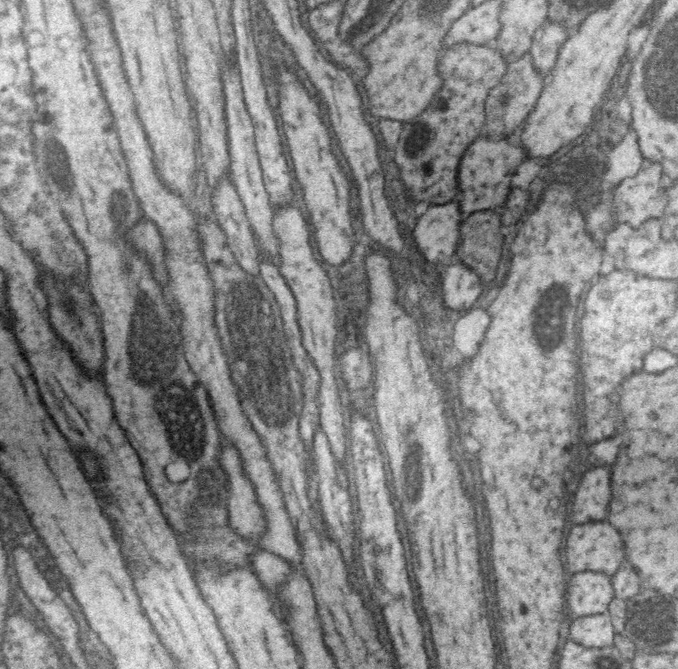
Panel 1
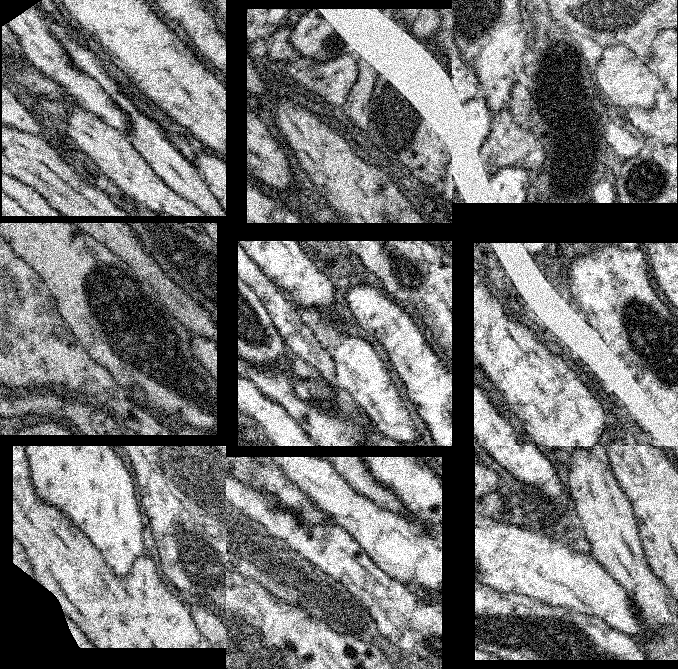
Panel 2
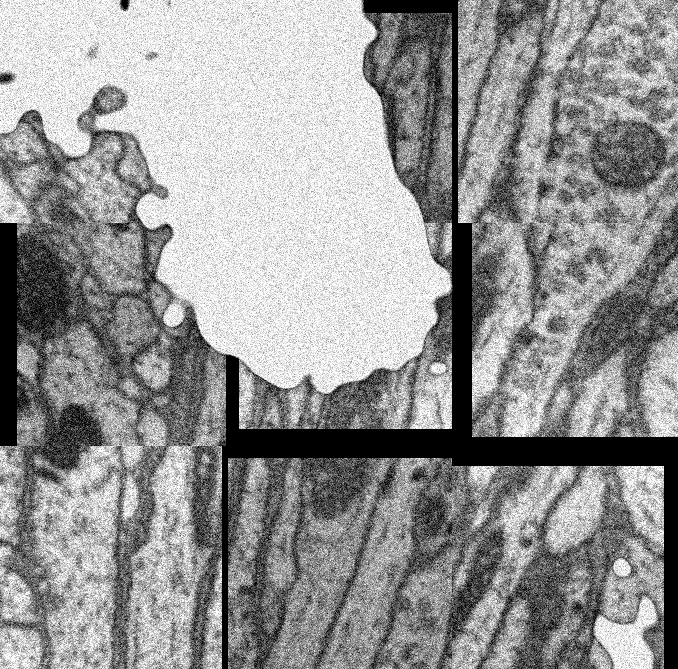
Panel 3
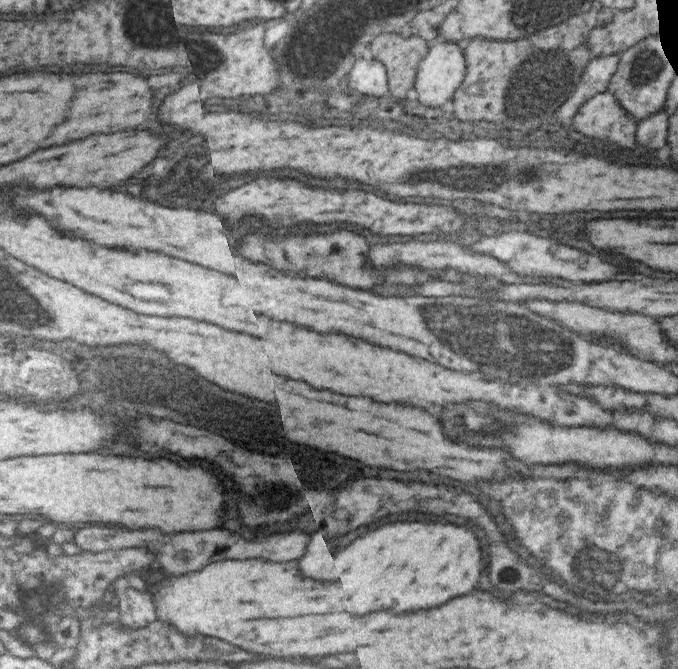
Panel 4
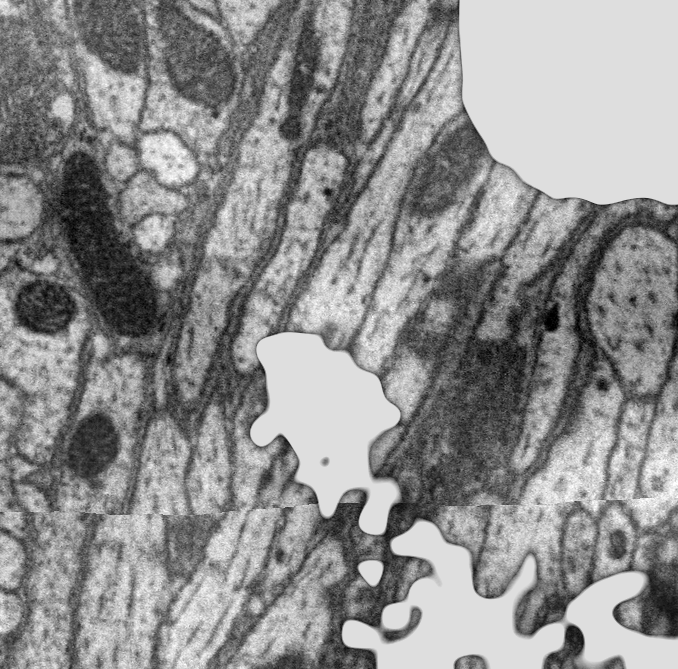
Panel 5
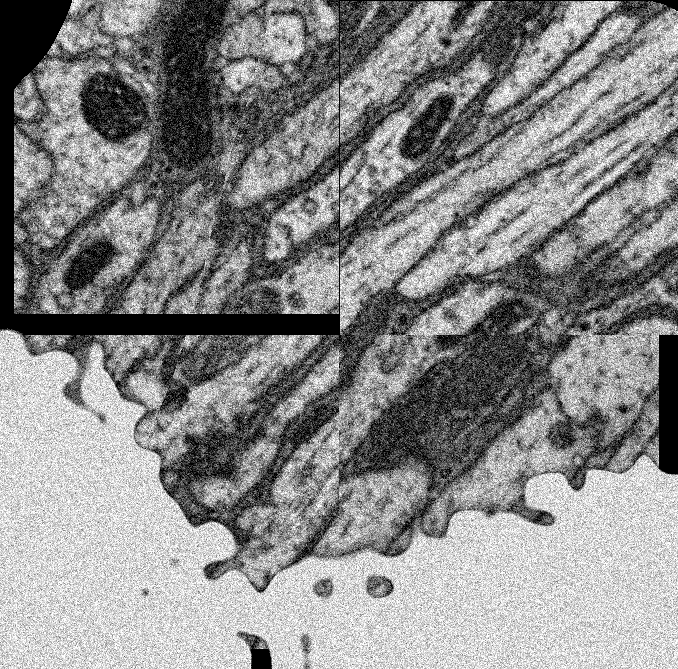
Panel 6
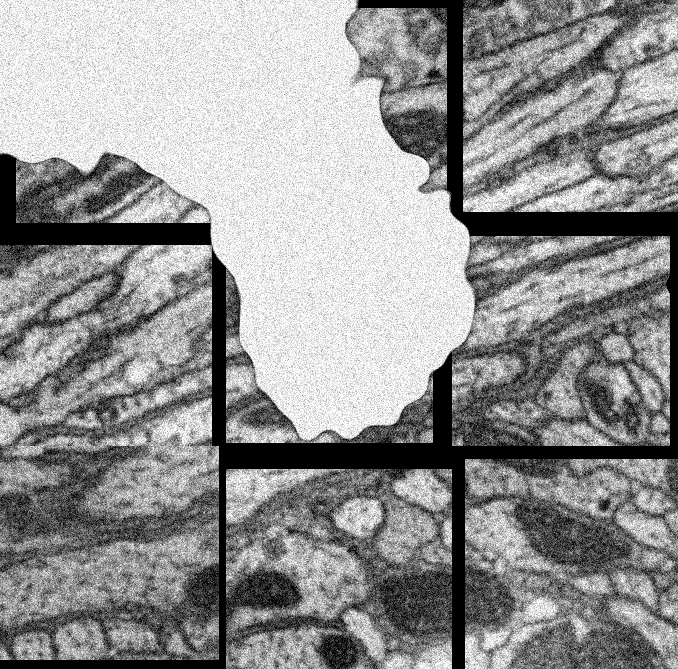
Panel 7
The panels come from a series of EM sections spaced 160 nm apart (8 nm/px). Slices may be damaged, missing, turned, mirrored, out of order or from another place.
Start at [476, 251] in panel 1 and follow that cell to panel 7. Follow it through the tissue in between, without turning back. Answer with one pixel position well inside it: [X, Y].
[405, 528]

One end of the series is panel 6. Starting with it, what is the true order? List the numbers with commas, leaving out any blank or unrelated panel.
6, 5, 4, 2, 7, 3, 1

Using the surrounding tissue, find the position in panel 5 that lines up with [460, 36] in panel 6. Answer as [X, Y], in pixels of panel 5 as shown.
[320, 41]

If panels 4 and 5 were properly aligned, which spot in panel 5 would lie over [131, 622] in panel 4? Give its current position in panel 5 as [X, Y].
[645, 606]

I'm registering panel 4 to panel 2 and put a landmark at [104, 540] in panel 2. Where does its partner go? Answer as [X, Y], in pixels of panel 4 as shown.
[318, 584]

